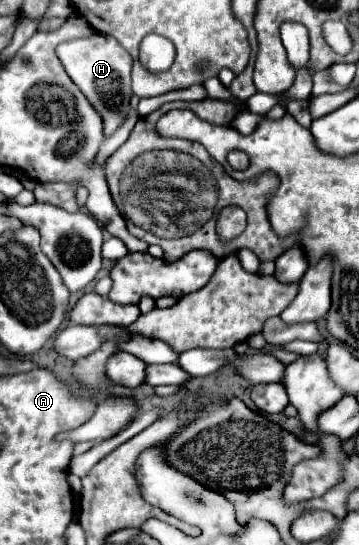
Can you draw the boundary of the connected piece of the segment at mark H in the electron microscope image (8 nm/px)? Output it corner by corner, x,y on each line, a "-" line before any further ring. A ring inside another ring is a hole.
93,32
89,38
69,40
57,46
57,56
65,66
69,78
79,86
79,90
87,96
91,106
103,118
103,134
111,136
127,118
131,106
131,56
127,50
113,38
101,32

